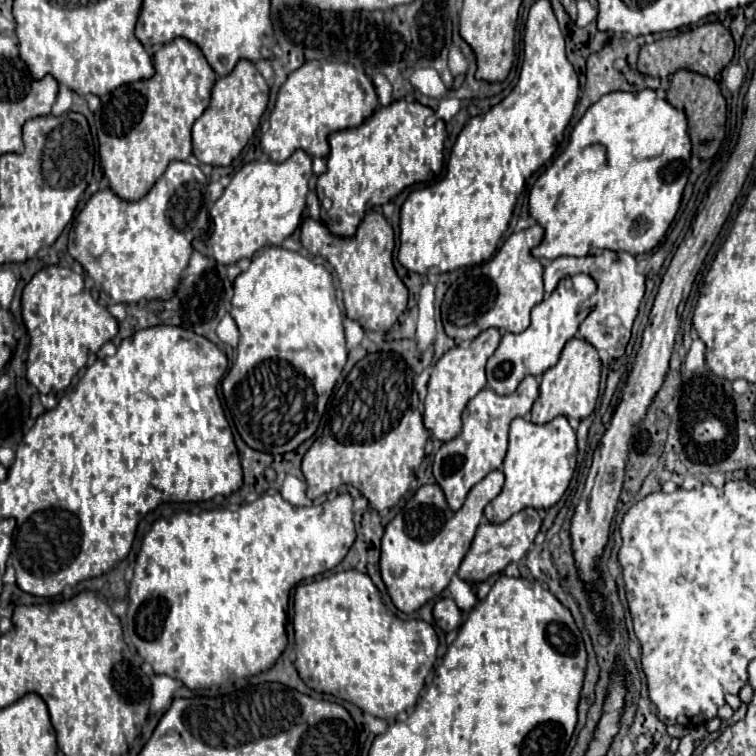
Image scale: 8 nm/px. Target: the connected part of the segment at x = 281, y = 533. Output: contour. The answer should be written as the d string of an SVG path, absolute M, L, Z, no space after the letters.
M264 493L258 497L254 503L248 503L240 507L238 511L202 511L198 515L188 515L188 513L176 513L166 519L160 519L152 525L150 533L144 537L140 553L136 557L134 565L134 577L130 581L130 591L128 591L128 621L130 621L130 641L136 647L138 655L152 665L154 675L168 675L174 679L180 679L188 689L208 689L212 685L224 685L230 679L242 679L242 677L252 677L258 673L264 673L274 667L278 657L288 645L286 639L286 609L288 609L288 595L292 587L296 587L302 579L306 577L316 577L324 571L330 571L336 567L348 553L356 539L354 531L354 521L352 521L352 497L348 493L336 495L332 501L325 501L320 505L310 507L294 507L288 501L276 495Z

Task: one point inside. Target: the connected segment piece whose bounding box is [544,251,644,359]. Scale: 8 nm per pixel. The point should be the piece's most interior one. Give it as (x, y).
(620, 287)

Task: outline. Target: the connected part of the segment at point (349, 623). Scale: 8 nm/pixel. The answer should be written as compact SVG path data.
M355 569L331 574L330 577L298 585L294 591L294 631L296 631L296 669L302 681L318 691L350 701L364 713L392 721L414 707L424 687L428 671L436 661L438 637L426 621L398 621L386 613L380 591L366 573Z

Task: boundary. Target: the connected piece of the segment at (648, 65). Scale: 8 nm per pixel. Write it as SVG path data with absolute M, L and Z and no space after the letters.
M706 23L690 31L678 33L674 37L666 37L652 45L646 45L640 57L640 71L652 77L658 75L660 79L666 79L674 75L678 69L686 69L714 79L732 61L732 57L734 57L734 41L730 31L722 23Z

